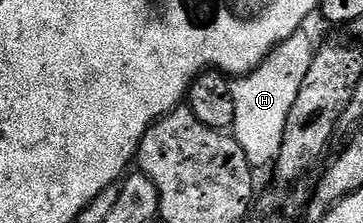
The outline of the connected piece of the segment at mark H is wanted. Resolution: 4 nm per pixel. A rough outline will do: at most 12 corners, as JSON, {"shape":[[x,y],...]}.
{"shape":[[306,29],[229,88],[231,135],[270,167],[316,52]]}

